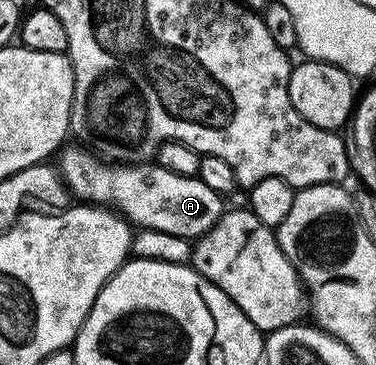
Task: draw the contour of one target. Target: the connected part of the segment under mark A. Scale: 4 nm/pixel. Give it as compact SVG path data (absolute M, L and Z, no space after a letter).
M81 154L78 158L69 158L65 162L65 166L63 165L63 177L72 193L74 195L77 194L78 199L84 200L89 204L100 204L106 208L112 208L118 212L120 212L134 227L144 228L146 230L158 230L159 232L171 233L172 236L183 237L188 240L196 240L204 236L214 225L216 225L217 221L220 220L222 214L225 213L227 206L226 203L223 204L222 195L215 193L211 188L207 188L207 184L203 184L199 177L190 176L187 174L176 174L175 172L171 172L167 168L163 168L160 164L152 164L153 166L141 166L145 164L133 164L128 168L117 168L121 170L104 170L103 167L100 166L99 163L96 162L93 158L88 158L87 155Z

